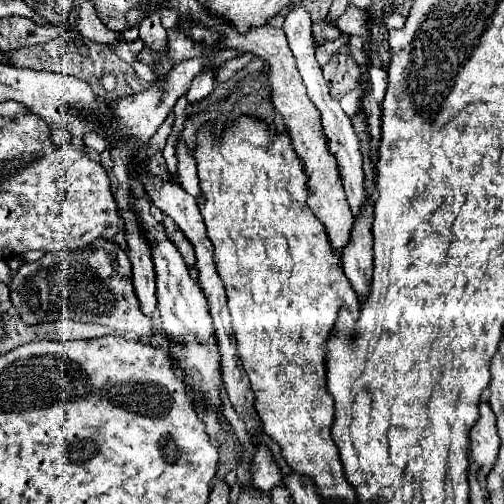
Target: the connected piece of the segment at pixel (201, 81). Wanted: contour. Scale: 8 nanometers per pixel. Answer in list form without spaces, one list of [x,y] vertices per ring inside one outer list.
[[[201,72],[201,76],[197,76],[197,80],[193,80],[189,92],[185,94],[189,104],[195,104],[203,98],[207,98],[215,88],[215,72]]]

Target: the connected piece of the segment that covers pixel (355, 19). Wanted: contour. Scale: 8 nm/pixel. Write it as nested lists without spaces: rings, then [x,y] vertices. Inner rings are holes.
[[[347,6],[345,14],[337,18],[335,22],[335,28],[339,28],[341,32],[345,34],[351,34],[351,36],[359,36],[363,38],[363,42],[367,44],[369,42],[369,30],[365,28],[367,26],[367,12],[361,10],[361,8],[355,8],[355,6]]]

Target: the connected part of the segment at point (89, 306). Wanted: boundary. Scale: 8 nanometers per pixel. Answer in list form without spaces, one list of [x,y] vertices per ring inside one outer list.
[[[103,238],[77,252],[47,252],[41,260],[23,264],[13,276],[9,296],[21,320],[27,324],[75,320],[101,324],[135,336],[151,334],[153,328],[153,320],[139,310],[139,300],[131,286],[127,252],[119,244]]]

